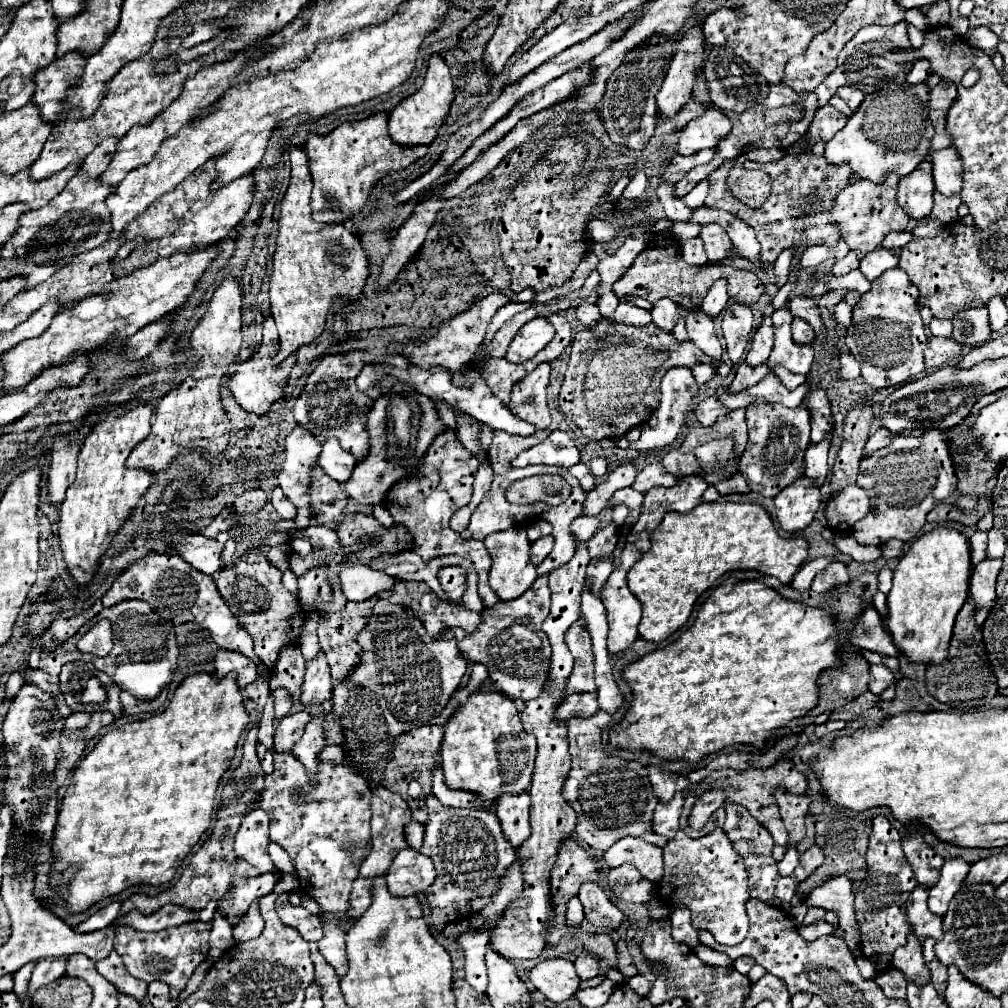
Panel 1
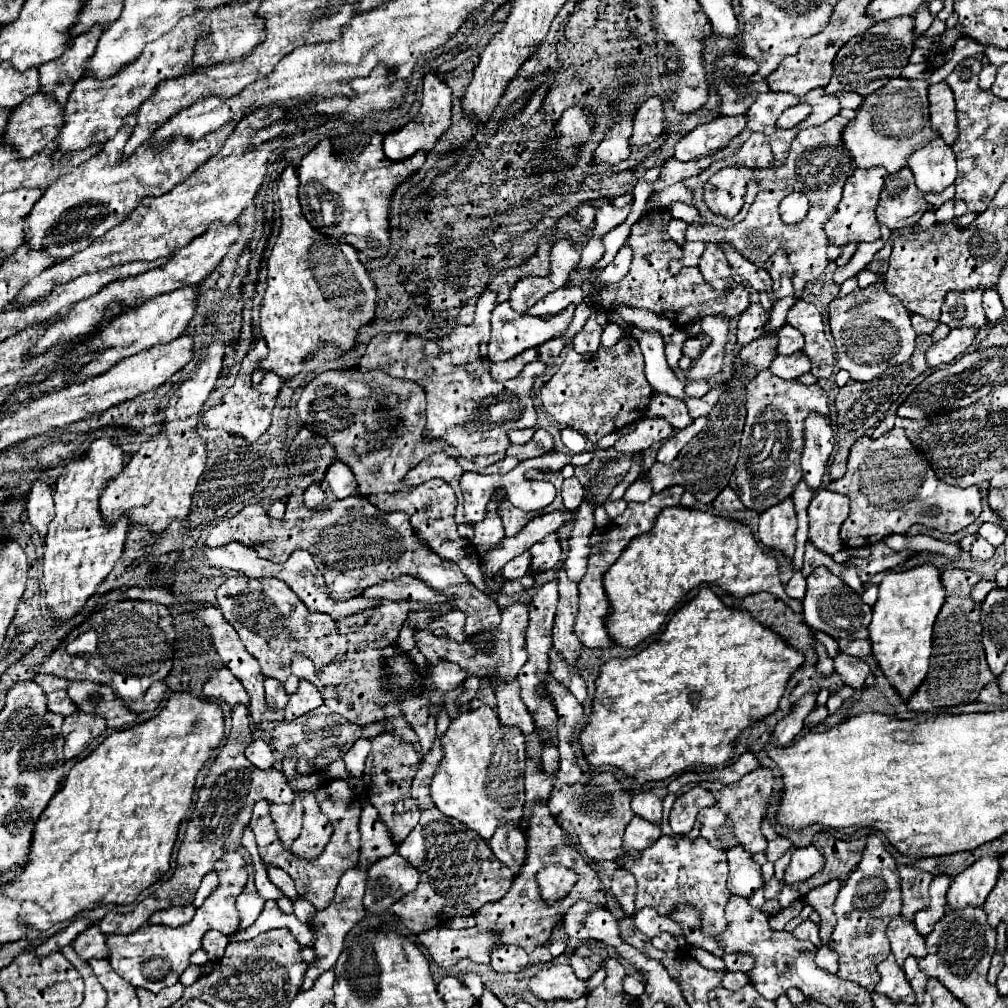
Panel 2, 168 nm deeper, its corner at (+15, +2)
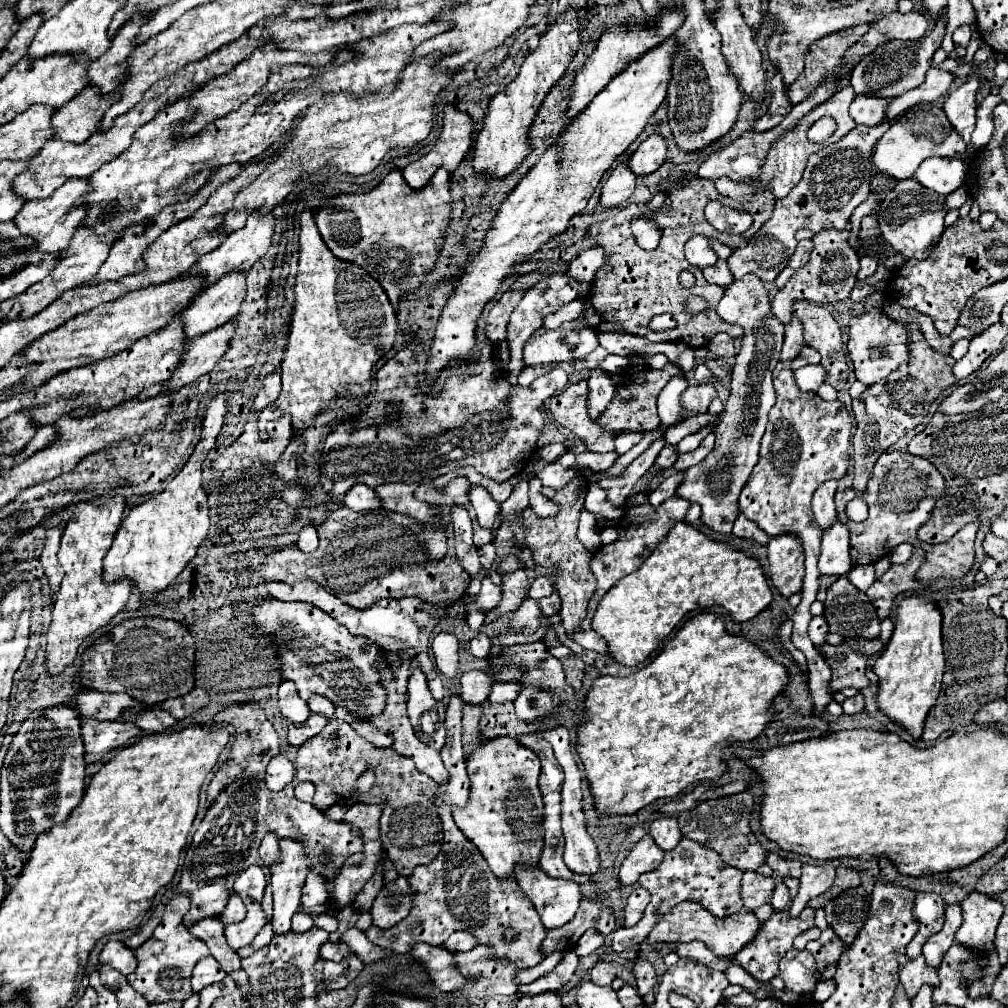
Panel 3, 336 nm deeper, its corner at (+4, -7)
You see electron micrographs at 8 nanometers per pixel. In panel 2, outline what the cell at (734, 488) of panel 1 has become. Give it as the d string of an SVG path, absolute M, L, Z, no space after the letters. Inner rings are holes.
M727 486L725 490L721 490L721 494L713 500L713 504L711 504L713 508L717 508L719 512L733 512L733 510L743 510L745 506L741 504L741 500L737 498L737 494Z

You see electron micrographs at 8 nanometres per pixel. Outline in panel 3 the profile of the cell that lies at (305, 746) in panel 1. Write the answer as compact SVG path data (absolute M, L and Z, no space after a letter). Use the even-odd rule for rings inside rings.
M282 839L280 863L270 867L270 885L274 891L274 915L272 929L276 935L290 931L290 921L296 911L300 911L300 891L308 875L304 847L298 841Z

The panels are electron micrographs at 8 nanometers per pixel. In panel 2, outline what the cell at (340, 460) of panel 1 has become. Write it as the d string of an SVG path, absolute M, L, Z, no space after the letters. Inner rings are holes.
M333 460L329 464L329 470L325 474L325 482L329 484L331 492L335 494L335 498L347 498L355 492L357 482L353 478L353 472L349 470L349 466L345 466L341 460Z

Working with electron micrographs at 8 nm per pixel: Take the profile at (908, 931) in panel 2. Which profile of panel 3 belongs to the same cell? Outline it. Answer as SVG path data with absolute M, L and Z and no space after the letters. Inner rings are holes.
M920 955L920 959L906 961L904 967L900 967L900 983L902 983L908 999L914 999L924 983L930 983L930 987L936 987L938 973L932 967L928 967L924 957Z

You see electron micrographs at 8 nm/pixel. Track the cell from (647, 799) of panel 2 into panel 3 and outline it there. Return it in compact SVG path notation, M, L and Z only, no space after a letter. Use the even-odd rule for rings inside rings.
M662 817L662 819L656 819L652 821L650 825L650 831L648 835L656 841L656 845L664 851L672 851L678 841L682 839L682 833L680 833L680 827L678 827L678 821L674 817Z

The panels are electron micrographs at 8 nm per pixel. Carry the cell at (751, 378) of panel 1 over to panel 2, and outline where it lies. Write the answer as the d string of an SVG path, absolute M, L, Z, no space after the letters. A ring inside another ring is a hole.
M777 336L773 338L759 338L757 342L751 342L749 346L741 348L737 354L737 360L741 360L747 366L753 366L755 370L767 370L771 360L777 356Z

